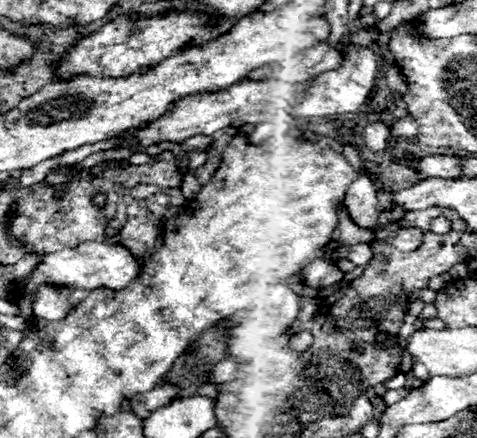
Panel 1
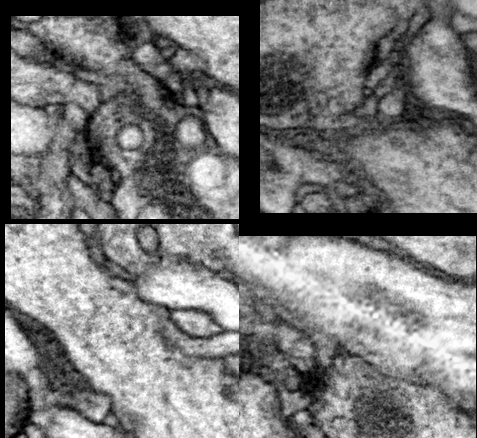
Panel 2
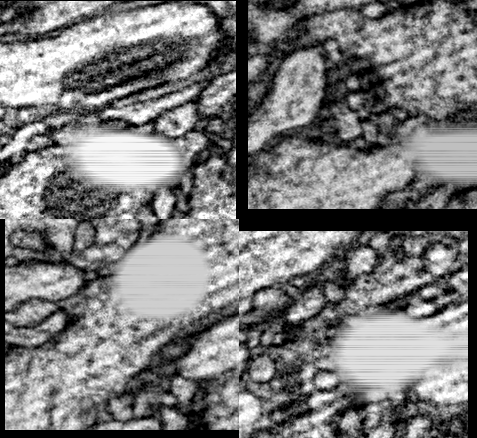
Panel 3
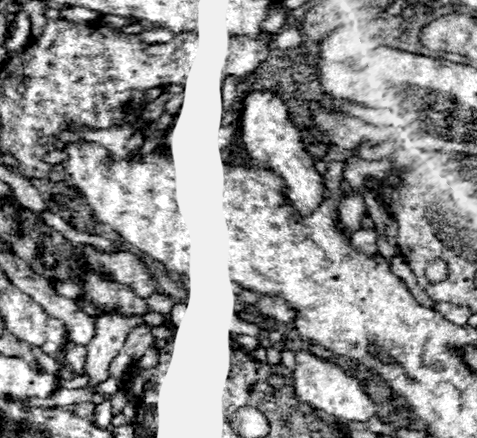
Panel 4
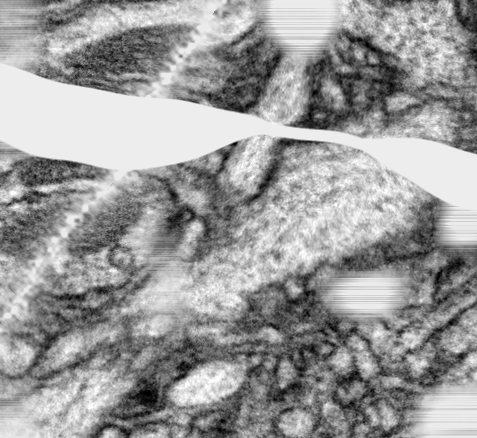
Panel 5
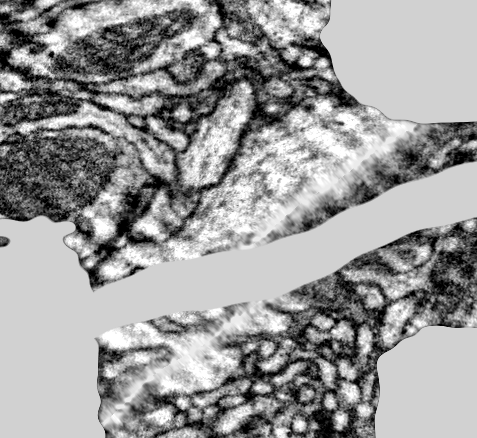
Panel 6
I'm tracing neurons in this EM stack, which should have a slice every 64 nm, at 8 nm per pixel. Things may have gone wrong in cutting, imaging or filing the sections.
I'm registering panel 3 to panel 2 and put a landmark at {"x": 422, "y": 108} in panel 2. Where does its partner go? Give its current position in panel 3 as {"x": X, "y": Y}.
{"x": 319, "y": 130}

